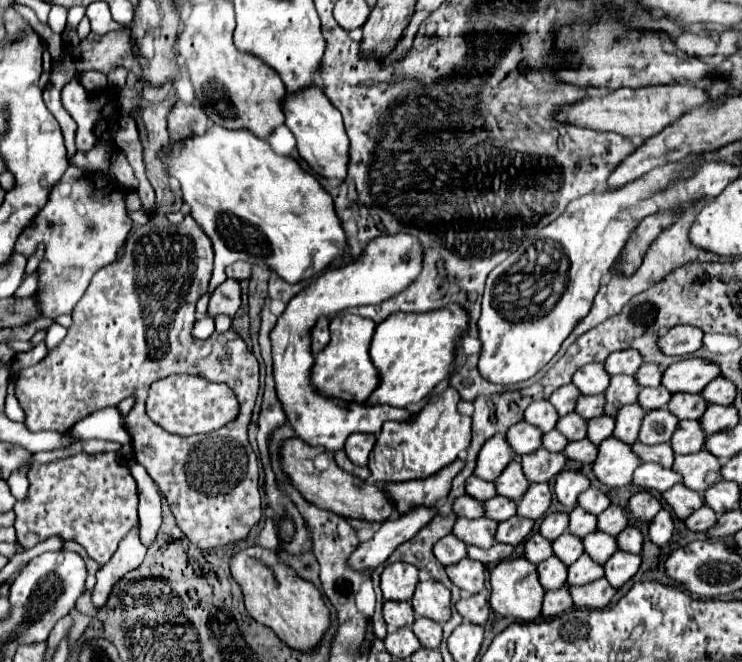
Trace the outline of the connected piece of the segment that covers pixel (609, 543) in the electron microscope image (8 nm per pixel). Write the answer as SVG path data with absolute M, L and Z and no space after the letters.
M592 532L582 538L584 552L598 564L604 564L616 552L616 538L604 532Z

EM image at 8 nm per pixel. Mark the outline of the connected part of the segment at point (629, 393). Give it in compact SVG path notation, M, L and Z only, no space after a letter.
M612 376L610 384L608 384L606 392L604 392L604 398L606 398L604 414L616 416L620 406L636 402L638 392L640 392L640 388L638 388L634 376Z

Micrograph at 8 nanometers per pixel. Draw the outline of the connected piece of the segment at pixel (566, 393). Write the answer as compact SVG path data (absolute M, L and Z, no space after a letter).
M568 384L568 386L560 386L556 392L552 392L548 402L556 408L558 416L566 416L574 410L578 396L580 396L578 388L574 384Z

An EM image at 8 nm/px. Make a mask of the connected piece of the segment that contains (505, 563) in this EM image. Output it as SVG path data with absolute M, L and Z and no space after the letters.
M524 558L502 560L490 574L490 606L500 616L510 616L522 622L532 622L540 616L544 588L538 582L536 566Z

